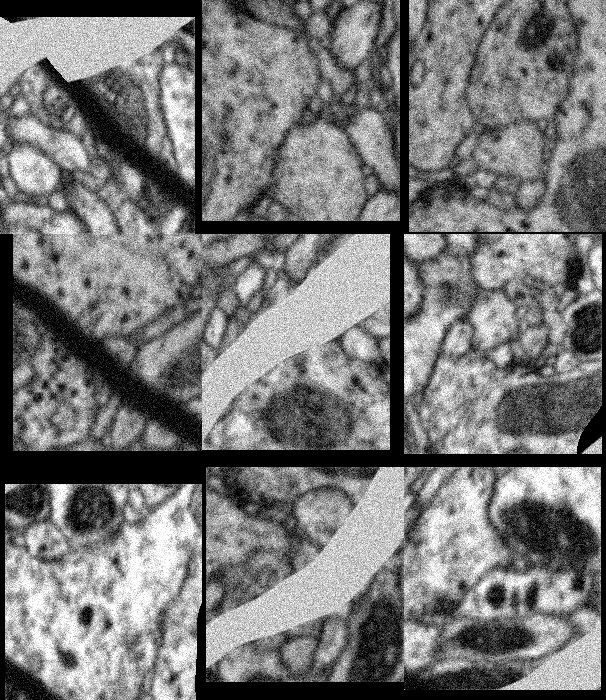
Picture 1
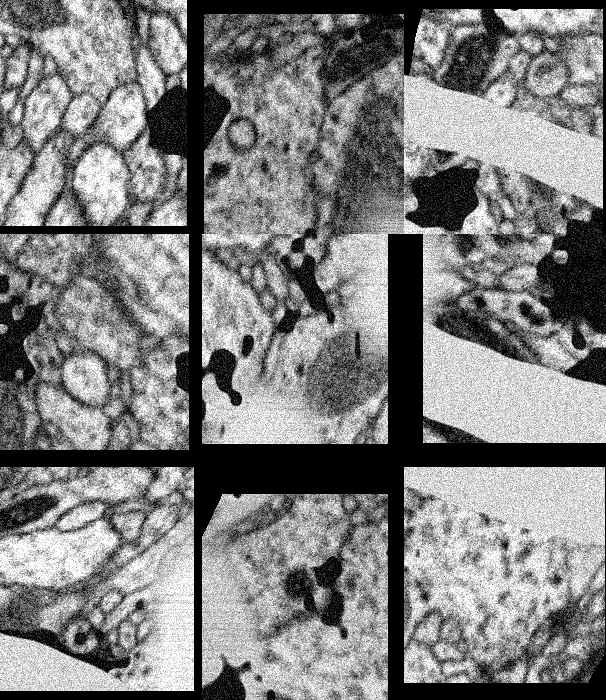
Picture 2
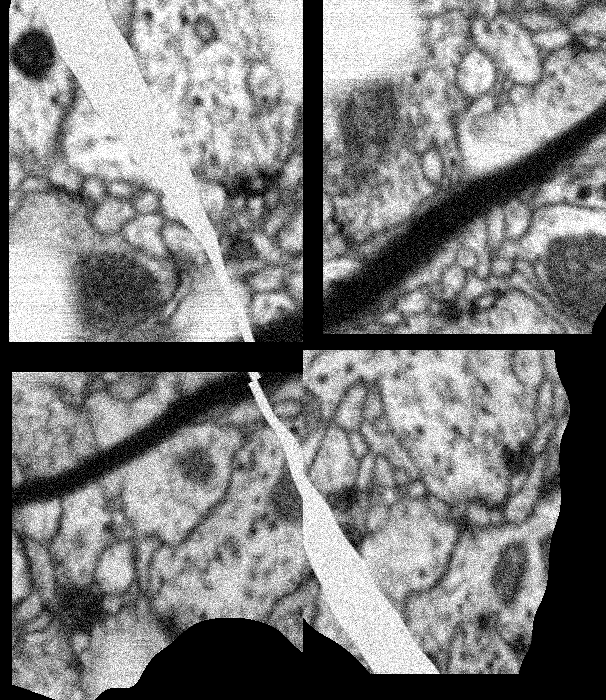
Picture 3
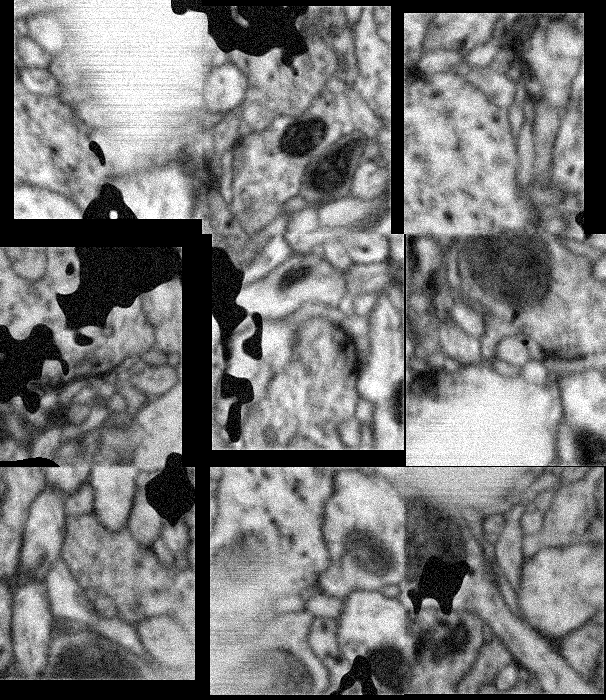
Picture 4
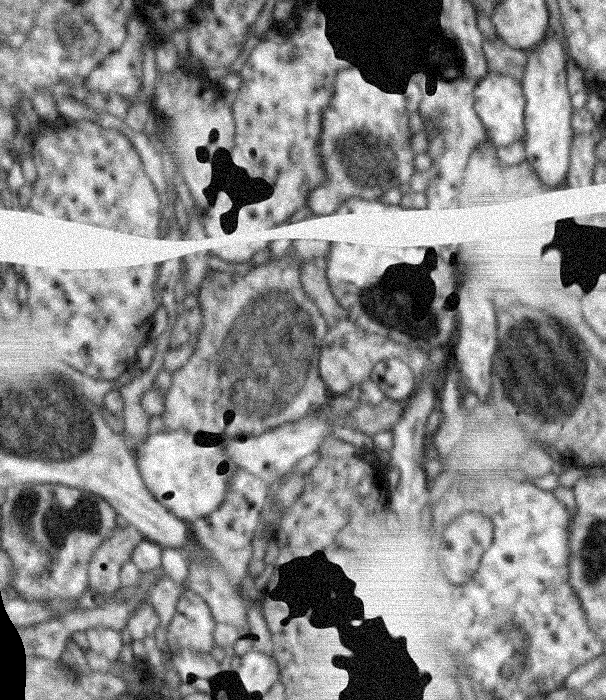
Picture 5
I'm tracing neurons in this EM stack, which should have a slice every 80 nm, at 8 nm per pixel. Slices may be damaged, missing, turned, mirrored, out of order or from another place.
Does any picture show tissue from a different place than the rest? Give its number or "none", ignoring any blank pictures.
none

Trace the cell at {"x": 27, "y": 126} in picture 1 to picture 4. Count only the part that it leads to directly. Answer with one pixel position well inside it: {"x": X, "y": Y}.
{"x": 422, "y": 554}

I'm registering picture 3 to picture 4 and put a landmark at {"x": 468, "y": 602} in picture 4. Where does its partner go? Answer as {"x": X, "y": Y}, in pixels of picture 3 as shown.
{"x": 551, "y": 205}

